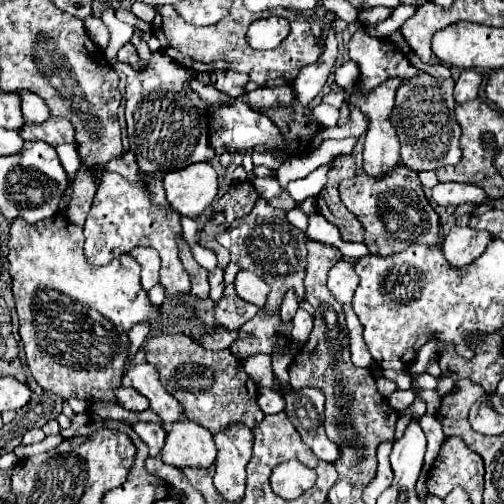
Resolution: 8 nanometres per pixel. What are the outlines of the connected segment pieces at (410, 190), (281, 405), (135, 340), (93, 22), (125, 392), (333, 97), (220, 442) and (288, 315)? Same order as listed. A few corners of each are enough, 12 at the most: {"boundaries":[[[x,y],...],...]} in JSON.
{"boundaries":[[[415,170],[339,188],[371,254],[437,242],[439,216]],[[261,388],[259,408],[265,414],[285,410],[285,398],[271,388]],[[137,324],[129,332],[129,360],[125,368],[133,362],[135,352],[145,342],[149,334],[147,324]],[[101,18],[85,20],[89,38],[99,48],[109,42],[109,30]],[[119,388],[117,402],[131,412],[149,408],[149,400],[133,388]],[[333,90],[322,101],[339,109],[345,101],[345,92]],[[229,426],[215,436],[215,486],[239,502],[253,434]],[[291,290],[285,292],[281,302],[283,322],[293,320],[299,308],[297,294]]]}

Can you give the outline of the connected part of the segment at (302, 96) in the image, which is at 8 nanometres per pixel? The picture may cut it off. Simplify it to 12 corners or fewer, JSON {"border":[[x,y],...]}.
{"border":[[325,38],[321,62],[301,68],[291,84],[301,106],[321,92],[337,58],[337,40]]}

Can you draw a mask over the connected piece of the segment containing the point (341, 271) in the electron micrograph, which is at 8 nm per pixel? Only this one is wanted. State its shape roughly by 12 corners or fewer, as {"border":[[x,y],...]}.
{"border":[[339,260],[329,270],[327,288],[341,304],[357,288],[353,264]]}

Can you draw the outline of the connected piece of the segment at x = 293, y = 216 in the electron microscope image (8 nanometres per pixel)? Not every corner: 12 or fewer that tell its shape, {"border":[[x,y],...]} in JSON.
{"border":[[289,210],[287,220],[301,232],[307,230],[307,216],[301,210]]}

